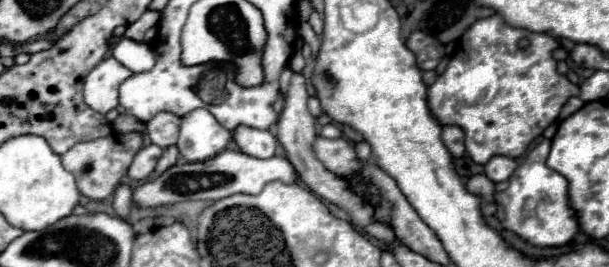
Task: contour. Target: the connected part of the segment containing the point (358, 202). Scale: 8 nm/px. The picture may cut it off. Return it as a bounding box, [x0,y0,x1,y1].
[277,73,399,245]

